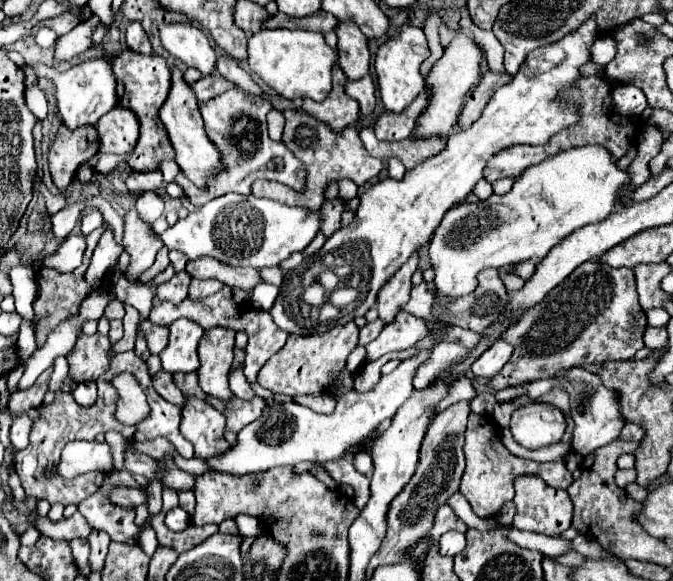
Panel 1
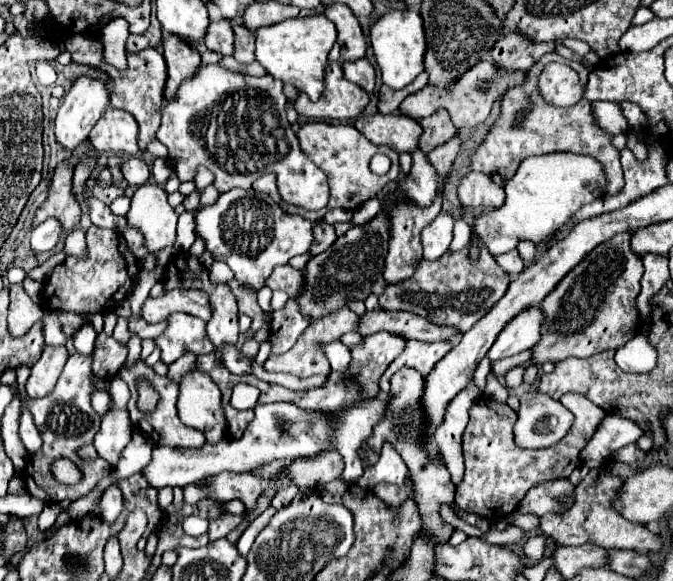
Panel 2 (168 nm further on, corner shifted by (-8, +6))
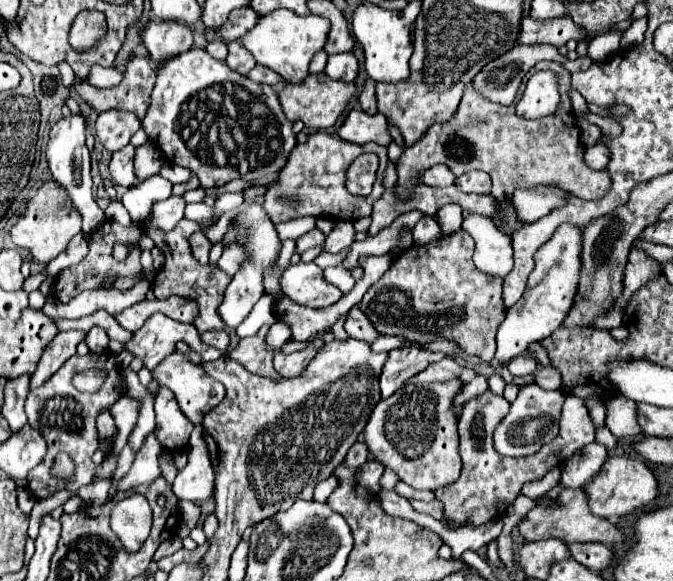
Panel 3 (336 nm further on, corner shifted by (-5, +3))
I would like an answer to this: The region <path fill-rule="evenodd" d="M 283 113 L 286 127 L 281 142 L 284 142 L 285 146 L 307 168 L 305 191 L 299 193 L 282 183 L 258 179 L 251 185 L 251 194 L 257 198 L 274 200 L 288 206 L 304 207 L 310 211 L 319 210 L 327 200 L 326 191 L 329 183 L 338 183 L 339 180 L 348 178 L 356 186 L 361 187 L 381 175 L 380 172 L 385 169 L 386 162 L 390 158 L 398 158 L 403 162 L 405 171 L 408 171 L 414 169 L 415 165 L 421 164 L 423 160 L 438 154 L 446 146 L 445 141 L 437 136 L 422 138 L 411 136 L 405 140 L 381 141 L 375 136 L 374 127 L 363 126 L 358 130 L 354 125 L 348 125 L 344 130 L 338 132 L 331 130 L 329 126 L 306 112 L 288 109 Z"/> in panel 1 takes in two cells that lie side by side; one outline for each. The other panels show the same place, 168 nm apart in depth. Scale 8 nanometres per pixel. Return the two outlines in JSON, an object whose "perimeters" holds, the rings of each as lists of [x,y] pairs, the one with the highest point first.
{"perimeters":[[[[288,109],[283,113],[286,119],[286,127],[281,142],[284,142],[285,146],[307,168],[305,191],[299,193],[282,183],[258,179],[251,185],[253,196],[274,200],[288,206],[304,207],[310,211],[319,210],[327,200],[326,191],[329,188],[329,183],[338,183],[339,180],[348,178],[356,186],[361,187],[367,182],[371,183],[373,178],[381,175],[380,172],[385,169],[385,161],[374,158],[366,151],[366,147],[363,146],[362,139],[360,139],[359,130],[354,125],[348,125],[344,130],[338,132],[331,130],[329,126],[306,114],[306,112]]],[[[363,126],[359,130],[363,146],[374,158],[387,162],[390,158],[398,158],[403,162],[405,171],[414,169],[415,165],[431,158],[442,151],[446,143],[437,136],[409,137],[399,141],[381,141],[375,136],[374,127]]]]}

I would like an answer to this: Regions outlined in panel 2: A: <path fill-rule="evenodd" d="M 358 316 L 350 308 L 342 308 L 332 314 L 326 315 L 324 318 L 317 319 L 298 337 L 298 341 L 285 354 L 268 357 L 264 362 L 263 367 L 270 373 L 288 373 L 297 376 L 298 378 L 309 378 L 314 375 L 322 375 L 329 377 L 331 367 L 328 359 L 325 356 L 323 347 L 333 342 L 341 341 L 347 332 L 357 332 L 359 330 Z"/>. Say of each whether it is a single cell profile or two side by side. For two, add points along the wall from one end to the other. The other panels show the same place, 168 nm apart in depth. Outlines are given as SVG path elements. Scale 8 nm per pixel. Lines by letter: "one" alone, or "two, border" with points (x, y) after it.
A: one

